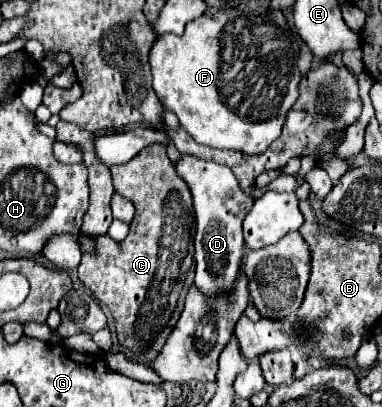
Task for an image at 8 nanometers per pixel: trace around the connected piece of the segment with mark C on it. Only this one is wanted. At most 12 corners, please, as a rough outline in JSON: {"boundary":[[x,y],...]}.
{"boundary":[[159,143],[113,165],[135,205],[95,237],[79,281],[121,351],[169,323],[193,265],[195,211]]}

